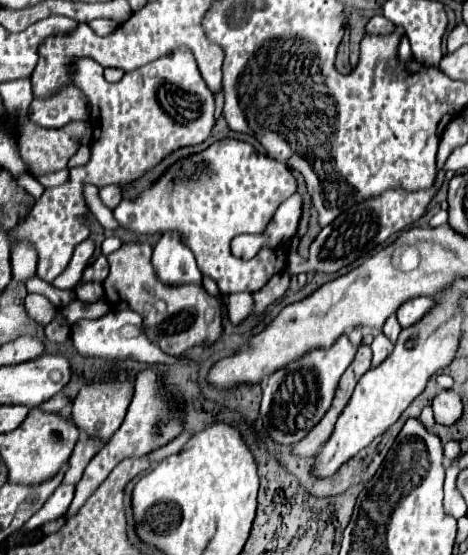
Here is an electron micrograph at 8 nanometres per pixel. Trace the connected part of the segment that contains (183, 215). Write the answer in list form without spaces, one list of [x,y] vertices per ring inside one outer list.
[[[223,139],[199,155],[177,161],[139,199],[123,199],[113,209],[113,215],[123,229],[131,229],[133,233],[151,235],[181,231],[201,273],[209,275],[223,295],[239,291],[255,293],[273,275],[285,271],[285,247],[261,247],[253,259],[243,261],[231,255],[229,243],[233,237],[243,233],[265,233],[277,207],[295,191],[297,181],[285,163],[257,153],[249,143]]]

